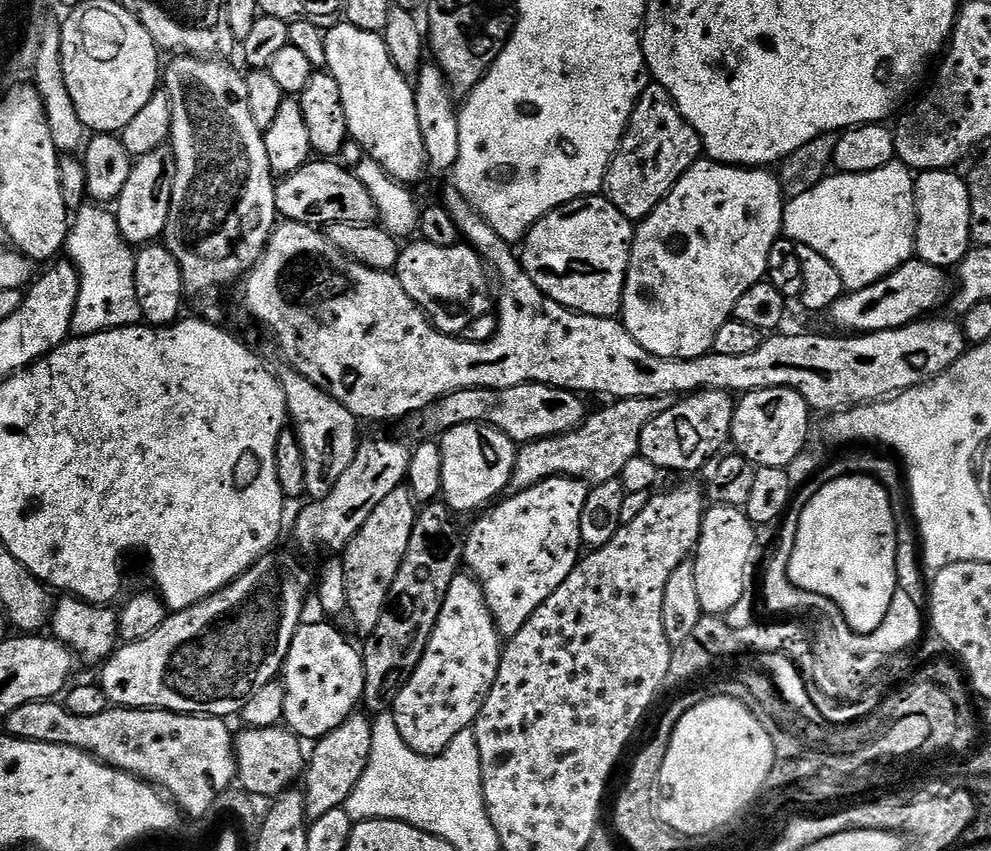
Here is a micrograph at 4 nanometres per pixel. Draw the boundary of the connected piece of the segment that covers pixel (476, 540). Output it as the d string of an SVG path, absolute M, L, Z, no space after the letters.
M555 476L530 486L530 490L505 495L466 532L462 564L479 582L501 637L518 634L530 614L575 570L582 556L582 506L586 506L589 491L582 480Z

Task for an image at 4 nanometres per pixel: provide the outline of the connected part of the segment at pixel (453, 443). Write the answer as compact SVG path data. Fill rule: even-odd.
M463 424L443 433L438 443L443 460L442 500L453 513L472 512L480 507L483 509L511 485L518 445L502 430L492 428L489 424Z

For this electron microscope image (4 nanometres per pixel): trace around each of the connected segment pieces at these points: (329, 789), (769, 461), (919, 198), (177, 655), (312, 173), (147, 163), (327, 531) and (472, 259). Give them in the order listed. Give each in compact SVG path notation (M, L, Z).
M353 714L342 722L330 734L315 741L312 754L307 757L306 771L302 780L308 785L302 788L304 793L304 809L309 821L322 818L329 810L343 808L347 805L354 786L358 786L358 778L366 770L366 762L370 758L370 742L372 741L372 720L367 715Z
M767 388L743 393L735 405L730 437L731 443L736 443L735 451L757 468L791 469L808 444L810 409L806 398L789 388Z
M943 168L942 170L930 170L929 172L921 172L915 177L916 185L916 250L915 255L921 260L930 262L930 266L938 266L939 268L955 269L962 262L962 258L966 258L969 248L973 247L972 239L972 219L970 218L970 190L968 189L968 181L963 175L959 176L959 171Z
M280 551L254 561L239 578L210 598L181 612L172 612L150 638L133 644L121 643L103 661L100 669L104 669L98 677L109 701L121 708L161 708L195 716L232 718L239 714L246 700L281 675L290 642L294 642L294 634L305 619L304 599L310 596L310 580L308 584L294 557Z
M328 158L313 159L277 183L276 211L285 221L313 226L371 224L378 216L370 190L358 182L355 171Z
M168 146L139 157L133 163L130 179L126 181L126 187L122 189L122 194L114 202L118 230L124 236L126 243L143 246L159 241L163 237L170 214L175 169L176 163L172 157L172 149Z
M368 440L357 447L354 462L346 466L346 474L338 478L334 490L326 498L312 500L296 516L296 540L300 544L325 544L329 553L343 553L344 547L362 530L362 522L370 518L374 506L401 487L408 479L412 452L396 440Z
M417 239L416 244L405 243L394 269L395 283L410 294L410 298L424 315L449 334L463 333L474 318L489 315L494 308L494 288L488 285L490 272L475 250L461 242L450 246L430 246L430 242Z

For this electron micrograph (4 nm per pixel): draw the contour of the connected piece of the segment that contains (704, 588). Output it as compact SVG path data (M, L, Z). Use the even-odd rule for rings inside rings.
M717 504L705 511L700 541L696 543L694 559L691 561L694 587L698 590L698 602L704 616L727 617L727 612L738 607L740 599L747 594L748 583L755 576L757 579L761 560L760 548L756 545L756 532L757 525L753 524L743 508Z

